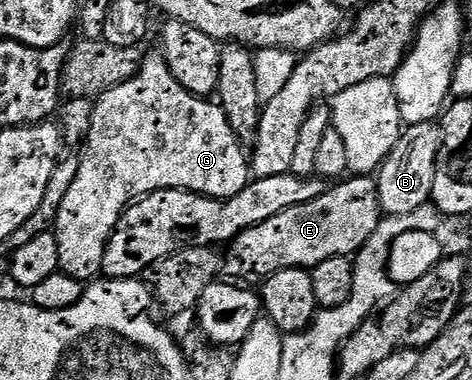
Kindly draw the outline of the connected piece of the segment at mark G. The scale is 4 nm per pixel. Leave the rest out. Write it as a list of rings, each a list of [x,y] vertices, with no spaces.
[[[160,52],[146,53],[134,78],[96,99],[89,136],[80,157],[78,175],[58,210],[55,233],[59,244],[60,273],[86,284],[102,273],[109,238],[121,223],[122,214],[134,202],[156,190],[190,190],[192,194],[204,194],[207,198],[234,198],[251,181],[251,162],[246,147],[237,139],[224,110],[216,101],[187,92],[183,84],[175,80],[165,62],[165,55]]]

